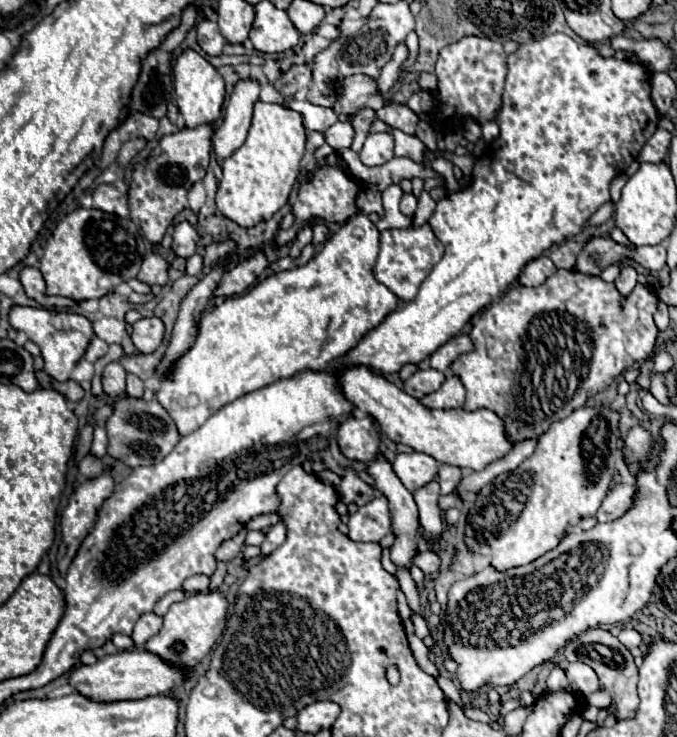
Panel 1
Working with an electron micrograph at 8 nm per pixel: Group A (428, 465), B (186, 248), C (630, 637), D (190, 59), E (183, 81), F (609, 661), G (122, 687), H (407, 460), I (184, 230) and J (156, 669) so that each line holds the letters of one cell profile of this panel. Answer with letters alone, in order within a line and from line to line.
A H
B I
C
D E
F
G J

